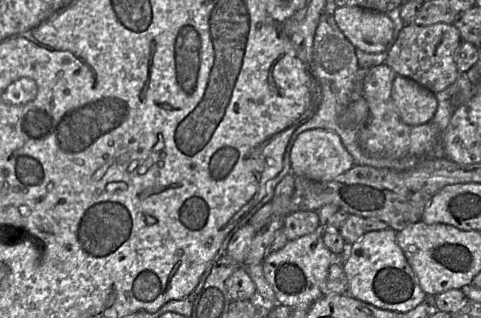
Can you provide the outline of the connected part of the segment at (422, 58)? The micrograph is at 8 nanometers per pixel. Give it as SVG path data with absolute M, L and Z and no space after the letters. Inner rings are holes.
M408 23L403 26L387 52L385 64L396 75L406 77L436 94L453 84L459 76L455 52L461 43L459 31L453 24L439 23L419 26Z

